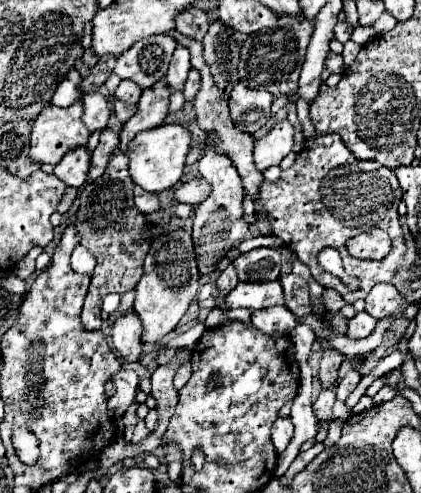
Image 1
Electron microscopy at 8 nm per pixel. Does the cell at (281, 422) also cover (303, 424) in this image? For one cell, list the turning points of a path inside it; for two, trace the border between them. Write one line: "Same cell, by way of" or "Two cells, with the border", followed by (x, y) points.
Two cells, with the border (277, 454), (281, 454), (288, 447), (288, 444), (292, 439), (293, 424), (290, 416)

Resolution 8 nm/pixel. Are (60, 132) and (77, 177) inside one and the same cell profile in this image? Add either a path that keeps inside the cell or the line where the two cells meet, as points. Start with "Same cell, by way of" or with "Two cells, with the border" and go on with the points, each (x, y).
Two cells, with the border (54, 166), (60, 160), (62, 160), (64, 154), (68, 150), (71, 150), (76, 146), (86, 145)

